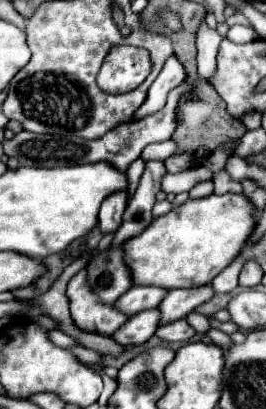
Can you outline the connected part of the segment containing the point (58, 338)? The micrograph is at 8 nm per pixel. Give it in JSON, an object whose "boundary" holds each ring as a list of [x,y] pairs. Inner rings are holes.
{"boundary":[[[51,329],[51,331],[47,331],[47,337],[49,337],[57,347],[63,347],[63,349],[67,349],[67,347],[71,347],[71,345],[77,345],[77,343],[73,341],[73,337],[65,335],[65,333],[59,331],[59,329]]]}

